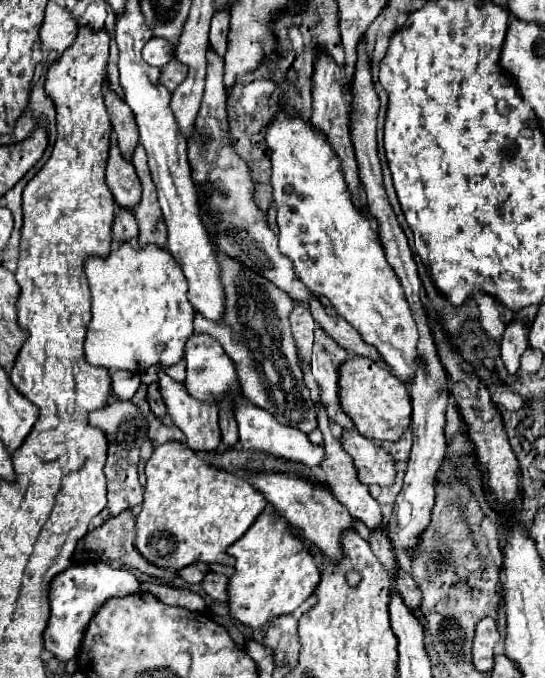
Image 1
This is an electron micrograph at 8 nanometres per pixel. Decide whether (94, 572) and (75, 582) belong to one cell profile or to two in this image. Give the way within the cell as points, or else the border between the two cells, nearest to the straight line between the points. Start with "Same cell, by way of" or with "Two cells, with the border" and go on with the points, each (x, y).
Same cell, by way of (84, 574)

